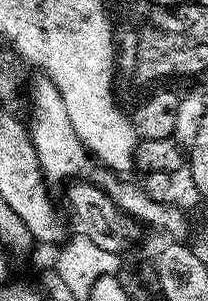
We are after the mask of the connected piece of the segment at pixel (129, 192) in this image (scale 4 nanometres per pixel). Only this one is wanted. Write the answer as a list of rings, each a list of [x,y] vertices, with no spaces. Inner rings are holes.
[[[37,77],[33,83],[33,116],[27,119],[29,140],[37,154],[41,174],[50,184],[66,181],[77,181],[87,177],[88,182],[96,184],[116,203],[117,207],[130,218],[136,219],[140,224],[145,224],[165,231],[173,239],[183,239],[189,229],[184,213],[172,202],[154,201],[148,197],[144,188],[137,182],[121,181],[114,172],[108,169],[96,169],[85,146],[79,141],[75,129],[71,129],[71,117],[67,117],[67,109],[63,105],[63,97],[59,97],[59,91],[50,79]]]

